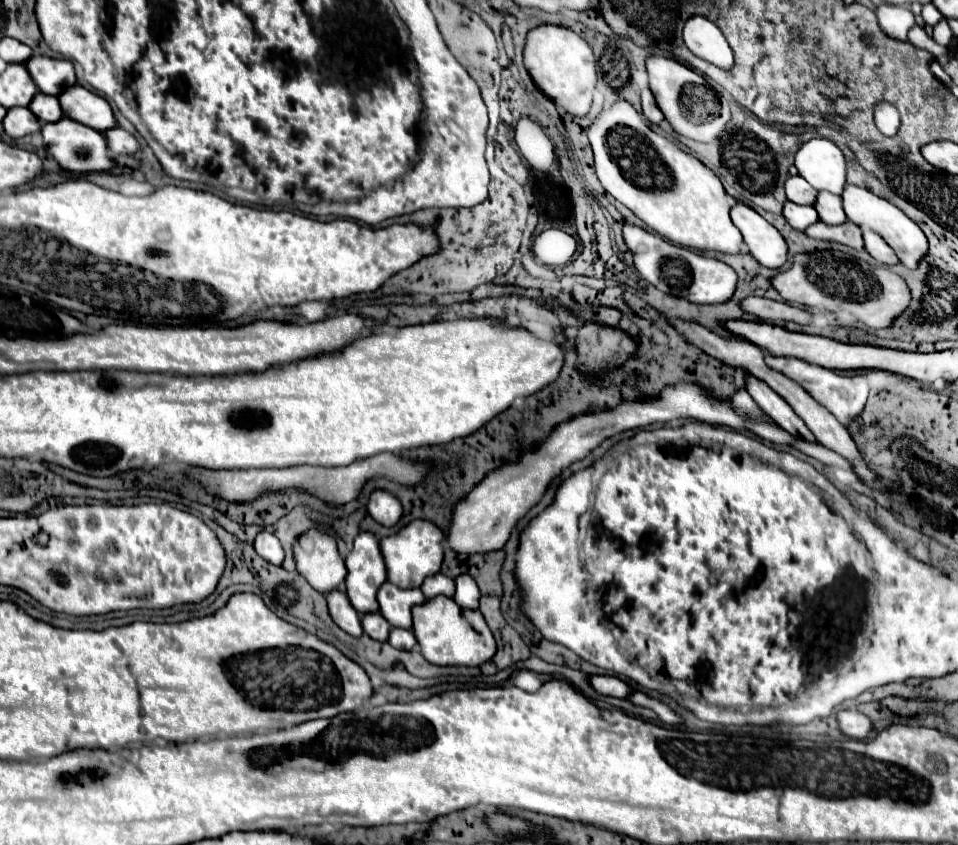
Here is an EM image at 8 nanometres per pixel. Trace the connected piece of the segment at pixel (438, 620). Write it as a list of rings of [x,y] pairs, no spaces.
[[[435,596],[413,608],[413,634],[425,660],[437,666],[479,666],[495,654],[495,640],[479,610],[463,610],[453,598]]]

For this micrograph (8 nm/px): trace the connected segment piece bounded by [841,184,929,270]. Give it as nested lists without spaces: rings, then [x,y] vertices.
[[[845,186],[843,194],[843,208],[845,208],[845,214],[849,220],[853,220],[857,226],[861,228],[869,228],[873,232],[877,232],[879,236],[883,236],[883,240],[895,250],[897,258],[909,268],[909,270],[915,270],[919,266],[919,262],[927,256],[929,252],[929,242],[923,234],[923,230],[909,218],[905,216],[899,208],[895,208],[891,202],[885,202],[883,198],[875,196],[873,192],[865,190],[865,188],[859,188],[859,186]]]

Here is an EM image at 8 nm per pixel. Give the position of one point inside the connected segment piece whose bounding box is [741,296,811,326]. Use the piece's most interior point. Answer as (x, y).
(761, 308)

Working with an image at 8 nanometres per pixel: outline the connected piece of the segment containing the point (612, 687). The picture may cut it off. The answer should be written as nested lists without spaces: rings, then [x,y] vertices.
[[[591,676],[591,684],[597,692],[615,698],[629,698],[633,694],[633,688],[615,676]]]

